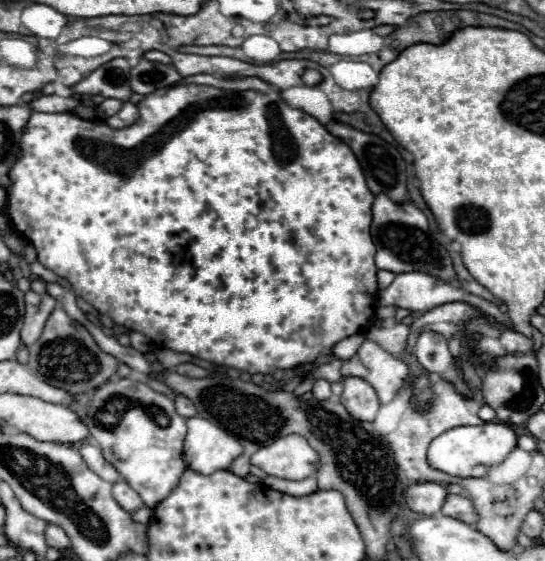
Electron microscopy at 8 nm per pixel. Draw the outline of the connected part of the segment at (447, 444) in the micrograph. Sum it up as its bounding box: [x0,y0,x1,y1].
[428,422,518,478]

